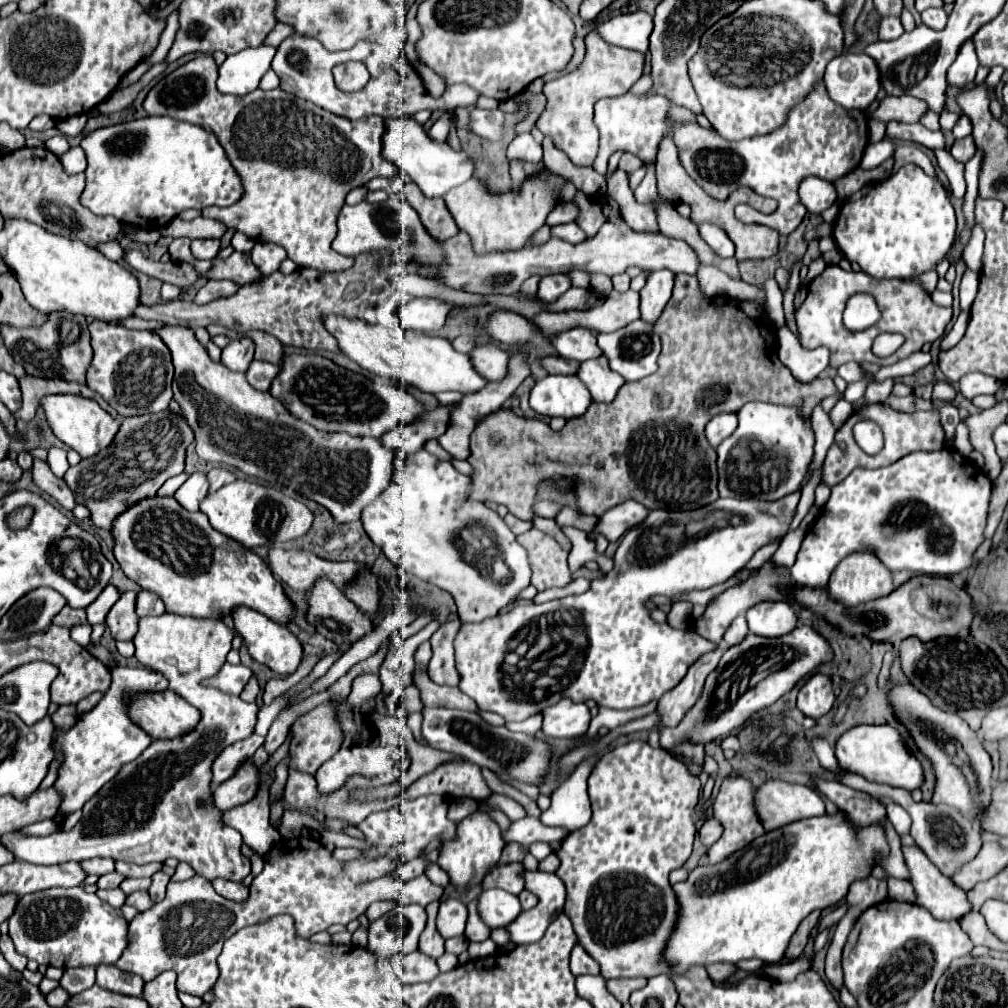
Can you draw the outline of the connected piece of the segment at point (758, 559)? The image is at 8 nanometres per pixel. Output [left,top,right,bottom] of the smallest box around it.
[743,540,781,570]

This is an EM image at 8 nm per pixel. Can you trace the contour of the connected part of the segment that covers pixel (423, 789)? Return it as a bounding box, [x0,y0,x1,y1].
[405,762,491,800]

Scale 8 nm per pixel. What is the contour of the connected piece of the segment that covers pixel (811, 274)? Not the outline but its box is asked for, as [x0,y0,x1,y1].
[801,257,827,287]

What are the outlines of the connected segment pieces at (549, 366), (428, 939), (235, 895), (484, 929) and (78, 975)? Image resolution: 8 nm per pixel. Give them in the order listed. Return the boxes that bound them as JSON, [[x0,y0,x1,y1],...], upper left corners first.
[[537,356,579,374],[419,902,445,958],[213,878,249,902],[465,898,491,940],[59,966,95,994]]

